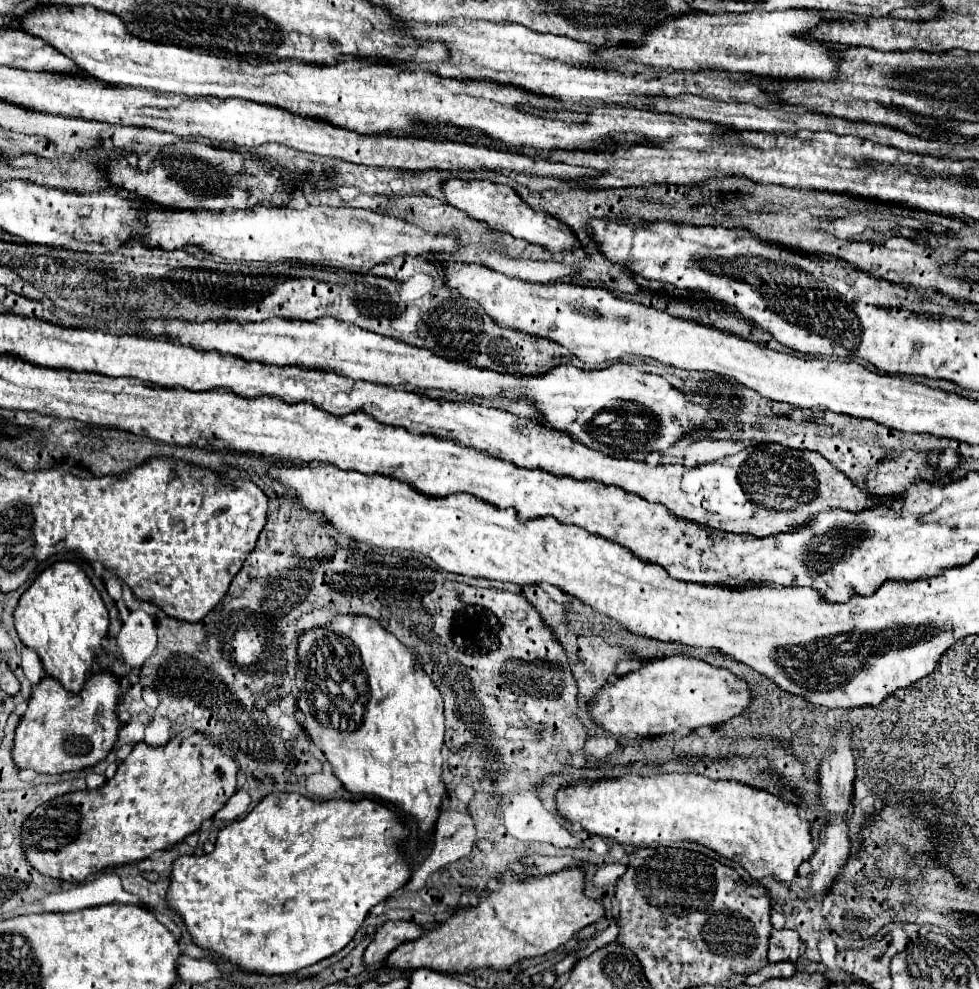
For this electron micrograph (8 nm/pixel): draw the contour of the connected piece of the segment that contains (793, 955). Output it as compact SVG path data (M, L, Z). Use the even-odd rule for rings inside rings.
M774 931L770 937L770 949L768 949L768 961L778 963L778 961L792 961L796 963L800 957L800 935L796 931Z

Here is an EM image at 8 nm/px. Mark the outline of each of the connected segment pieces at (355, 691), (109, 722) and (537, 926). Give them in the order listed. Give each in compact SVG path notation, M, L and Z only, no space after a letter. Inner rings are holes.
M338 613L328 625L302 631L296 641L296 653L296 709L306 733L328 759L334 775L356 797L380 797L388 803L402 803L402 809L416 817L420 835L430 831L446 797L440 755L444 711L442 695L424 673L418 653L382 629L376 619L352 613Z
M110 671L90 675L80 693L62 689L60 681L46 675L32 687L28 709L16 727L12 751L16 767L56 775L100 763L112 751L118 739L118 729L122 727L116 713L122 695L120 679Z
M564 869L544 877L516 879L504 875L498 889L482 897L472 909L456 911L438 929L426 931L418 941L400 945L386 965L396 971L430 967L434 971L468 971L476 967L506 969L522 959L554 951L582 927L604 917L600 901L586 897L582 869Z

